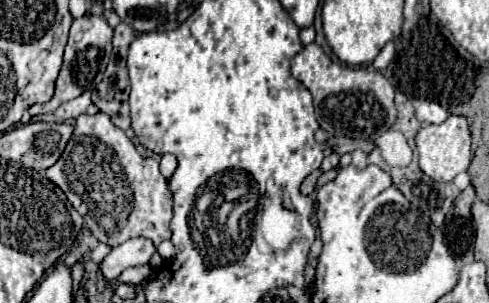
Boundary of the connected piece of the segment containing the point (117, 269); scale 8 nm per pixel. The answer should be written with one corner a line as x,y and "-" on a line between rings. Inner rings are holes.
130,238
124,244
110,250
110,254
100,264
100,272
106,280
112,280
120,276
126,268
148,264
154,252
156,248
148,238

